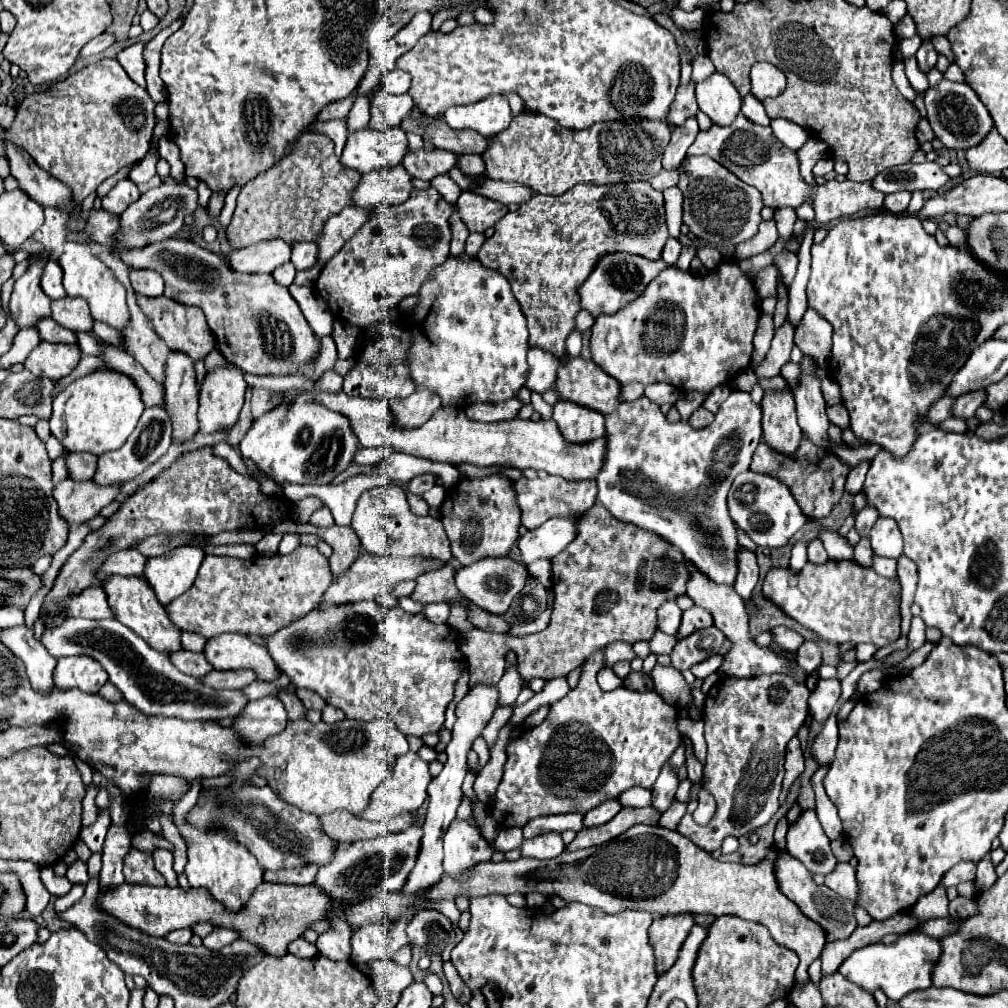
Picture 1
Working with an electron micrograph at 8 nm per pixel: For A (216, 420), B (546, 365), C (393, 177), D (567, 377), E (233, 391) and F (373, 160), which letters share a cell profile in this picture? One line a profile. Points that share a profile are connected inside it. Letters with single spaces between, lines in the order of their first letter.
A E
B
C
D
F

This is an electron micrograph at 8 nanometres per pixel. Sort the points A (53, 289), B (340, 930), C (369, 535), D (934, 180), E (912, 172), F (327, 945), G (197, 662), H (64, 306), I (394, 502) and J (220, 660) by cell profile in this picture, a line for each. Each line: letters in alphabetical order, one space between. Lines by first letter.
A
B F
C I
D E
G
H
J

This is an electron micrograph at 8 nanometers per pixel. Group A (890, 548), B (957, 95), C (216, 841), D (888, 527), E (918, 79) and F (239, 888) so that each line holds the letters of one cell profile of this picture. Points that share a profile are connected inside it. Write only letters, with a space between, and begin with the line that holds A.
A D
B
C F
E

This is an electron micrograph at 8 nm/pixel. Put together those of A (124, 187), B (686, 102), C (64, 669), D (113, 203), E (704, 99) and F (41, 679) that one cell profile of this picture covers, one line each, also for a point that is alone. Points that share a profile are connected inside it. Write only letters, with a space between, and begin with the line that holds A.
A D
B
C
E
F

